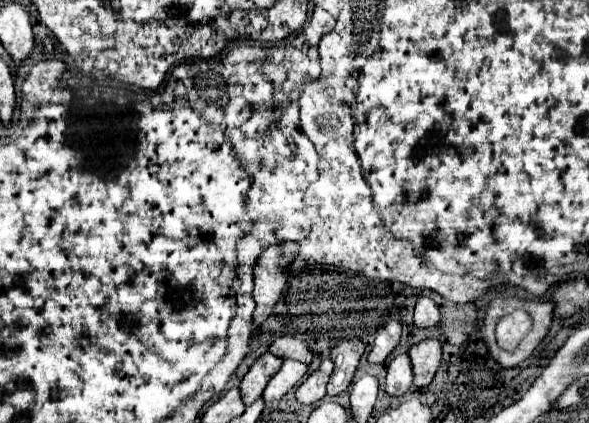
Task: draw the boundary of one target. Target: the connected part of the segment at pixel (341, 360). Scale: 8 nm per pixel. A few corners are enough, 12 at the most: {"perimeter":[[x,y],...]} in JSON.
{"perimeter":[[359,339],[333,347],[335,369],[327,395],[349,387],[365,345]]}

